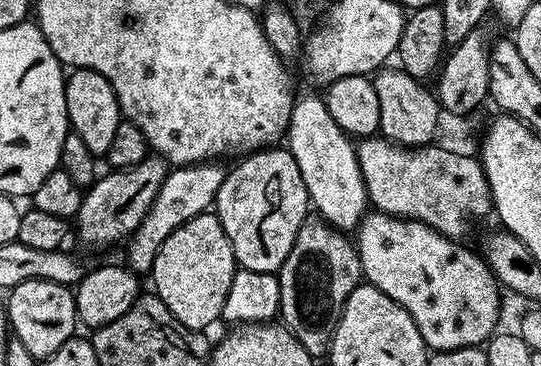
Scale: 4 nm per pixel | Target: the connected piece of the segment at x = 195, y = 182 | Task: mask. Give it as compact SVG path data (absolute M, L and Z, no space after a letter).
M220 164L178 165L166 172L163 187L159 187L159 195L155 195L155 203L151 203L147 215L127 242L129 248L127 265L134 273L148 274L155 263L155 255L159 255L159 247L163 247L167 235L171 235L171 231L187 223L195 215L206 212L216 202L217 192L226 174L226 170L220 169L217 165Z

